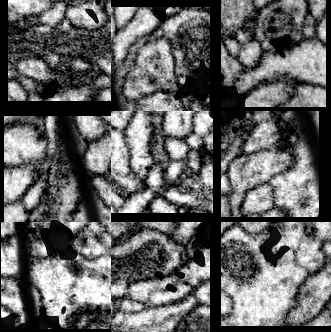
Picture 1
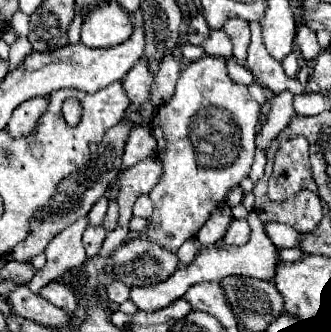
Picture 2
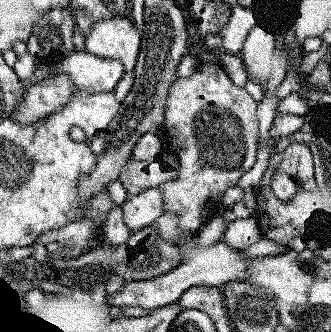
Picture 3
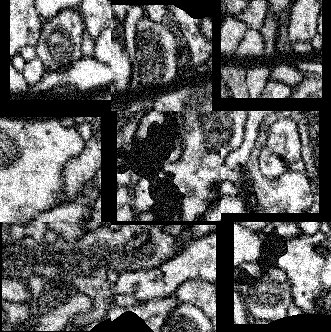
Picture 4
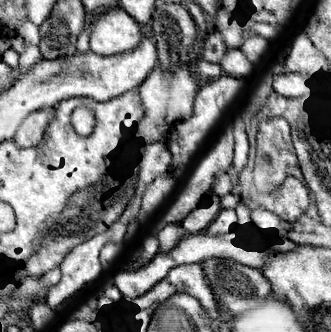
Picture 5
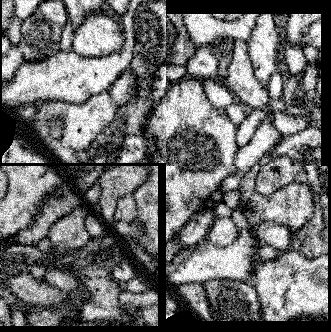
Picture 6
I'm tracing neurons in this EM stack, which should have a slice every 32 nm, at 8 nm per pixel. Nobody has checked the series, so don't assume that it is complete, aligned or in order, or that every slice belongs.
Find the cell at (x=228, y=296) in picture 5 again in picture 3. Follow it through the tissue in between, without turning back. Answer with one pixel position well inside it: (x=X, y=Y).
(x=253, y=314)

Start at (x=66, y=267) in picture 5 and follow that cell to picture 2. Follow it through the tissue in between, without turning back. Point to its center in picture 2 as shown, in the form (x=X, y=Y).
(x=66, y=252)

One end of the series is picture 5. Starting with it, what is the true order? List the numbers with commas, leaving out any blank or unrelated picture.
5, 2, 6, 1, 4, 3

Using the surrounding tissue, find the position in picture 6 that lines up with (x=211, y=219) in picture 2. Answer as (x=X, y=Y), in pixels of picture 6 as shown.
(x=194, y=219)

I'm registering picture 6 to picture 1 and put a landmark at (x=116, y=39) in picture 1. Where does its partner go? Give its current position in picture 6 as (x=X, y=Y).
(x=238, y=162)

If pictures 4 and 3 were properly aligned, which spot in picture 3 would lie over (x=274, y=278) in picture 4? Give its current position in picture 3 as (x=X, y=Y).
(x=261, y=296)

